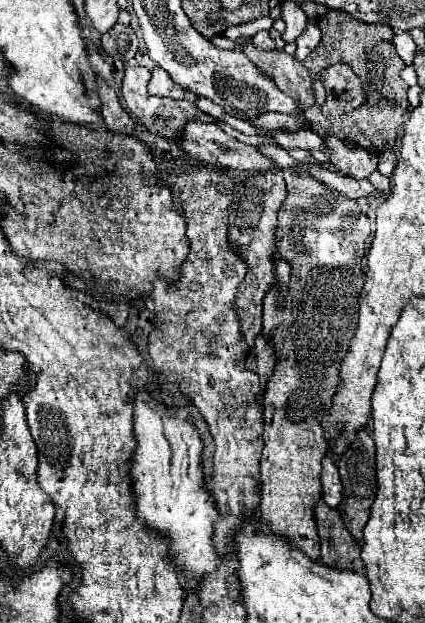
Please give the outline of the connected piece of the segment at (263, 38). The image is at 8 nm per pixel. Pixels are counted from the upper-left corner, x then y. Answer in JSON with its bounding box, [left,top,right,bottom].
[252,30,276,50]

